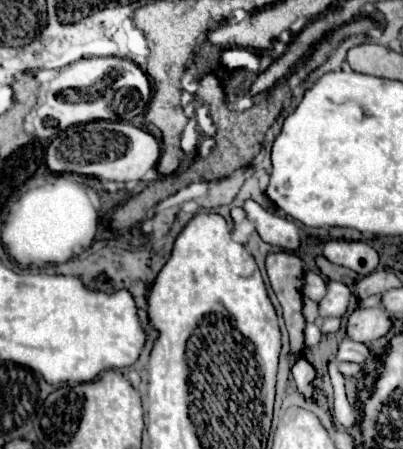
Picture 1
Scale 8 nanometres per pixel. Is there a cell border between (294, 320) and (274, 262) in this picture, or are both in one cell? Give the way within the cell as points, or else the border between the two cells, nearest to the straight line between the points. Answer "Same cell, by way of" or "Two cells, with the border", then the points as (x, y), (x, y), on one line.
Same cell, by way of (288, 293)

